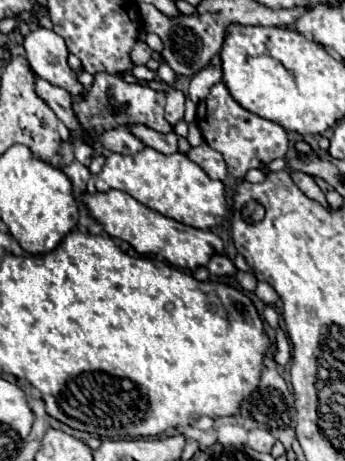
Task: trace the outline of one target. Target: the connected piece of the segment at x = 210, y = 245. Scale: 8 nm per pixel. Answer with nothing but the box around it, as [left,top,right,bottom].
[82,189,222,269]

